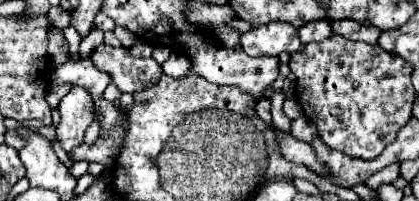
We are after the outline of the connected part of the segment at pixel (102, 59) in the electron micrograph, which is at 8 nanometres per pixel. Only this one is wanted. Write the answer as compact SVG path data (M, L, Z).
M99 45L89 59L101 71L107 71L113 83L123 93L135 93L153 85L161 75L161 67L155 59L137 59L125 47Z

